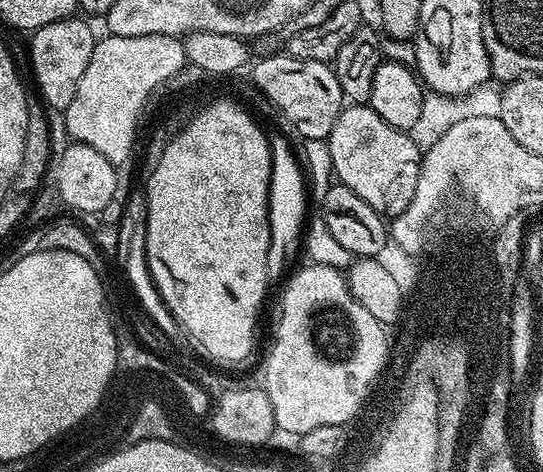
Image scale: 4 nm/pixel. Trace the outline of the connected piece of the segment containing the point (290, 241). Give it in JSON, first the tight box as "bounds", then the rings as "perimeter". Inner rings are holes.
{"bounds":[266,135,307,278],"perimeter":[[[281,135],[270,138],[271,165],[270,165],[270,193],[269,193],[269,229],[270,245],[268,260],[266,261],[267,273],[270,278],[284,273],[301,249],[303,232],[305,229],[305,211],[307,209],[307,195],[305,185],[307,179],[304,175],[300,160],[293,155],[288,141]]]}

